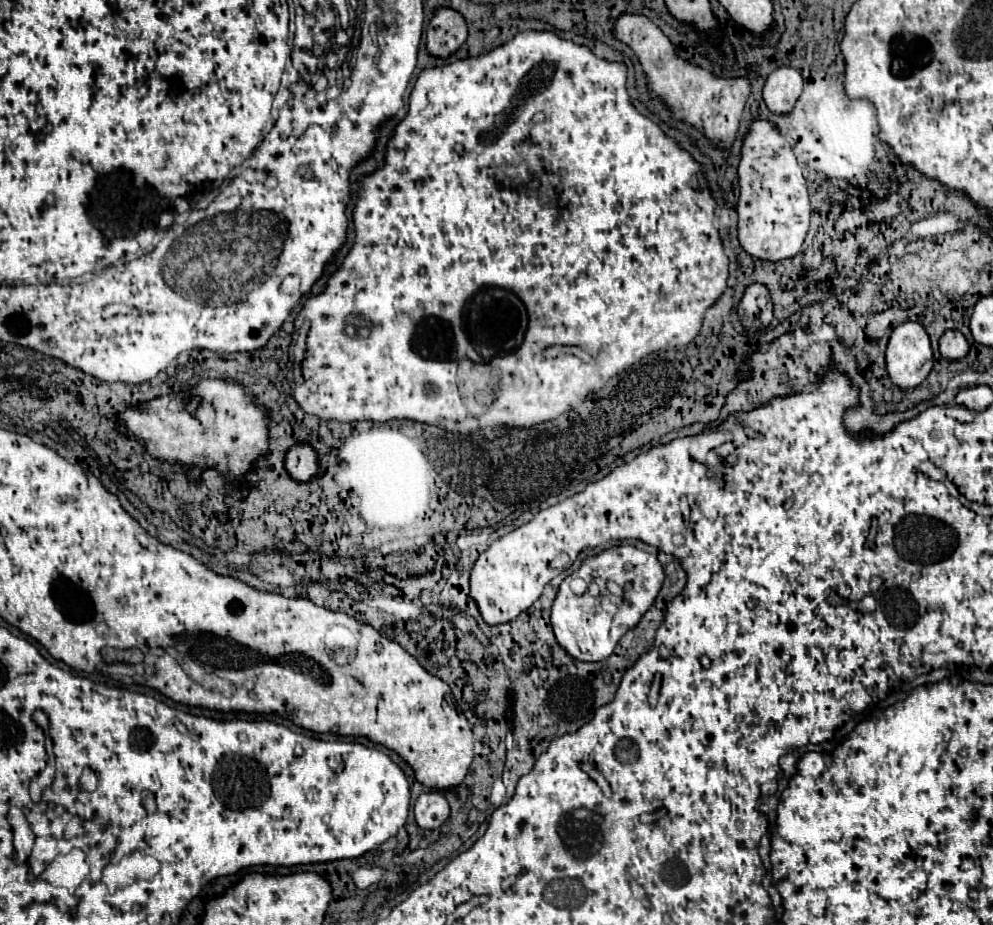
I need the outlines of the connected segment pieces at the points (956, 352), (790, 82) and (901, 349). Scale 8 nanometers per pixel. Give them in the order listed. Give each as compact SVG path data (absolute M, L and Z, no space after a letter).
M958 329L944 331L944 335L940 337L940 355L950 361L958 361L958 359L966 357L968 349L970 349L970 345Z
M780 67L766 79L764 101L772 113L790 113L803 91L804 80L792 67Z
M916 321L898 325L886 347L886 373L902 391L918 387L934 363L928 333Z

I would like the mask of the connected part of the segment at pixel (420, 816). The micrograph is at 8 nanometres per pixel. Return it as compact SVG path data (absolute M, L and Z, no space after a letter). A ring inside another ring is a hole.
M428 791L418 797L414 813L416 813L416 823L420 823L422 829L436 829L448 819L450 807L442 793Z

